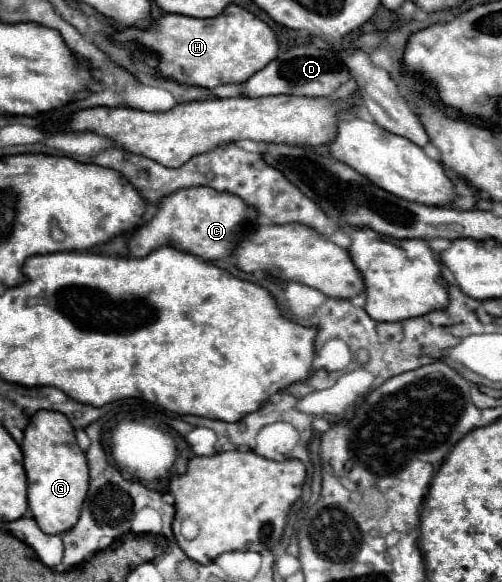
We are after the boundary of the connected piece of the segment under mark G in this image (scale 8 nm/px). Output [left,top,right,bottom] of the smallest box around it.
[22,411,88,535]

